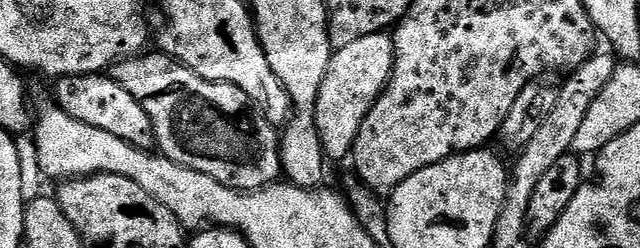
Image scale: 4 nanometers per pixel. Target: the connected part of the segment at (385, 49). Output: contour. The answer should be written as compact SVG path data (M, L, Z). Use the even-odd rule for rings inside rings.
M387 32L369 34L349 42L349 46L334 49L315 107L317 134L328 161L343 160L346 156L348 159L354 153L361 122L365 122L369 110L387 88L394 68L395 41Z

